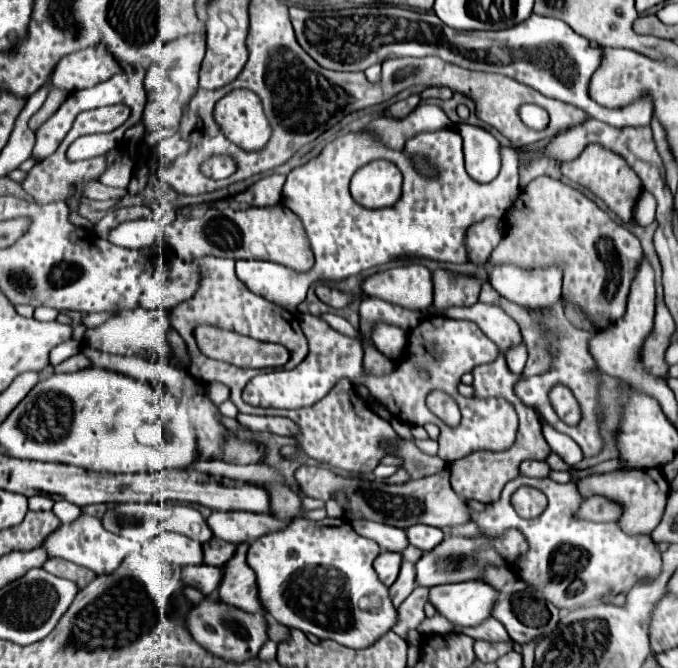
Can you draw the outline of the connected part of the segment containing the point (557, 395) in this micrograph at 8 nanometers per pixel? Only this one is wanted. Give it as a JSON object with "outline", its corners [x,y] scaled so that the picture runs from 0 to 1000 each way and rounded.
{"outline":[[[817,578],[811,587],[811,599],[814,608],[820,614],[820,620],[835,632],[835,635],[853,635],[855,632],[855,611],[850,596],[844,593],[844,587],[835,578]]]}

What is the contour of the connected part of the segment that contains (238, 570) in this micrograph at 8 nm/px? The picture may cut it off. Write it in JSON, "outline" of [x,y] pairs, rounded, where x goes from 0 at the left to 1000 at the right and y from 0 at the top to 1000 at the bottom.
{"outline":[[[354,814],[348,820],[345,838],[339,838],[333,850],[327,850],[327,874],[322,880],[322,895],[360,916],[392,919],[381,898],[378,859],[363,844],[363,826],[366,826],[366,814]]]}

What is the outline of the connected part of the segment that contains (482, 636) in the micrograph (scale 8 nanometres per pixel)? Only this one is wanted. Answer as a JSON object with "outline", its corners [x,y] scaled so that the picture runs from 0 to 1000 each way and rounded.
{"outline":[[[732,925],[714,928],[711,934],[699,937],[699,940],[684,940],[684,949],[696,952],[699,958],[717,958],[717,961],[735,961],[735,958],[749,958],[749,946],[740,934],[735,934]]]}

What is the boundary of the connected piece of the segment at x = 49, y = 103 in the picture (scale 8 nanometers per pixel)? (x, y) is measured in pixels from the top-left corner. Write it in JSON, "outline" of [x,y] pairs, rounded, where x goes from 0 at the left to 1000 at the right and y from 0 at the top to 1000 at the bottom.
{"outline":[[[77,132],[77,135],[71,138],[71,147],[68,147],[68,153],[62,156],[62,162],[44,177],[41,183],[43,192],[52,196],[60,186],[68,183],[68,180],[91,159],[91,153],[97,150],[97,144],[100,144],[100,138],[91,138],[91,135],[86,135],[86,132]]]}

